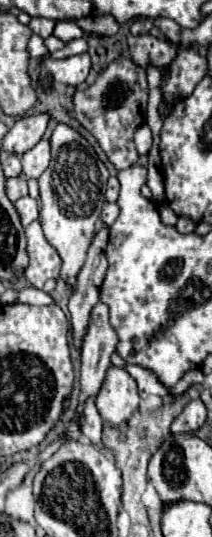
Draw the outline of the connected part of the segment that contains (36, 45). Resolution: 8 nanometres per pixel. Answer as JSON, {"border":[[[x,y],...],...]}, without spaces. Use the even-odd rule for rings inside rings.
{"border":[[[32,35],[32,37],[30,37],[30,41],[28,41],[28,51],[30,51],[30,55],[32,55],[34,59],[38,59],[38,61],[48,55],[48,51],[46,51],[46,47],[44,47],[44,39],[42,39],[40,35]]]}

